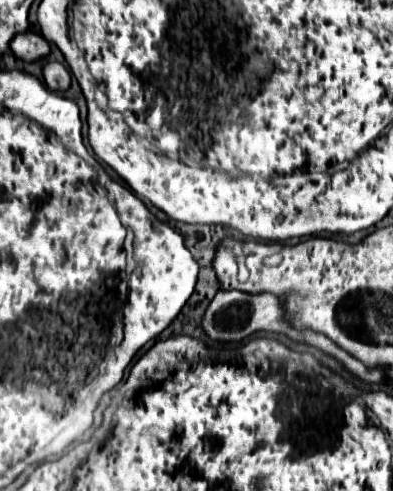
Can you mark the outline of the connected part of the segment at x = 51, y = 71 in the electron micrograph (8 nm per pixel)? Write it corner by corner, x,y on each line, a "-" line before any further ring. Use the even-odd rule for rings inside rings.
49,61
43,65
43,77
47,87
53,91
65,91
71,85
71,73
61,63
55,63
55,61

